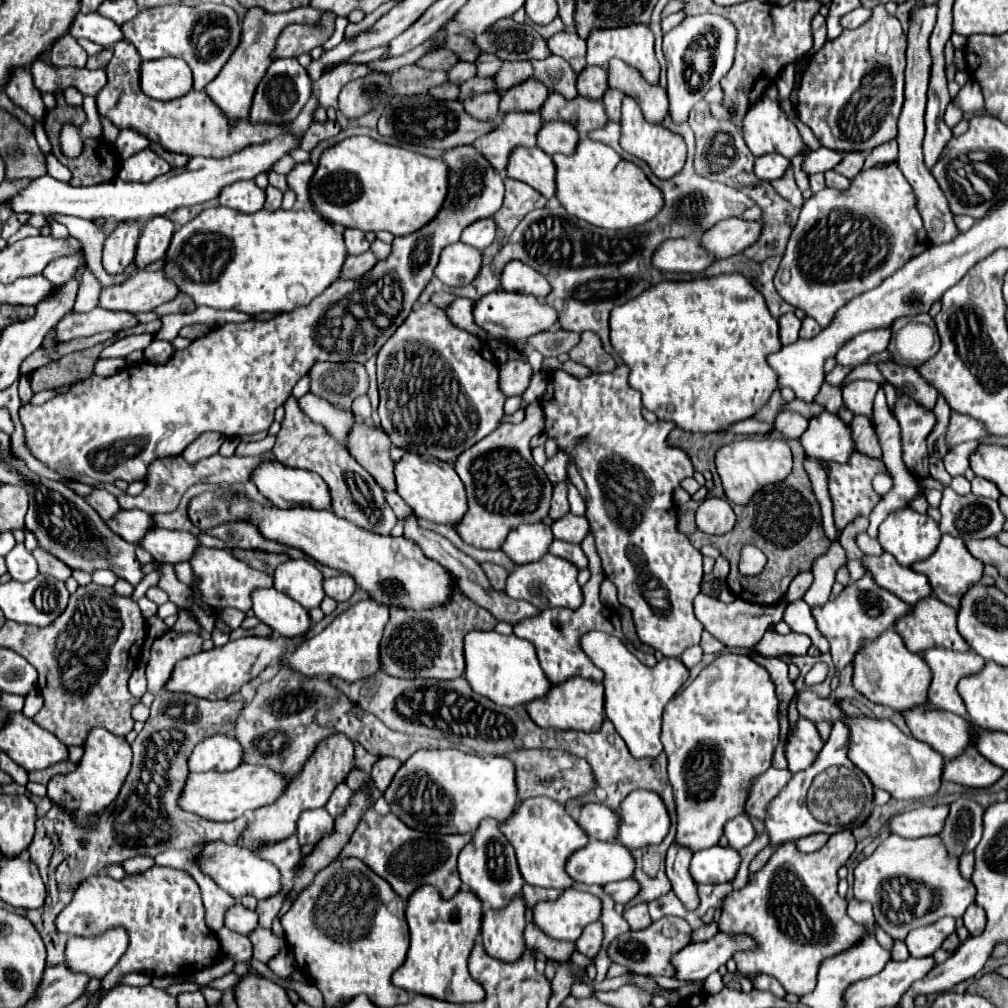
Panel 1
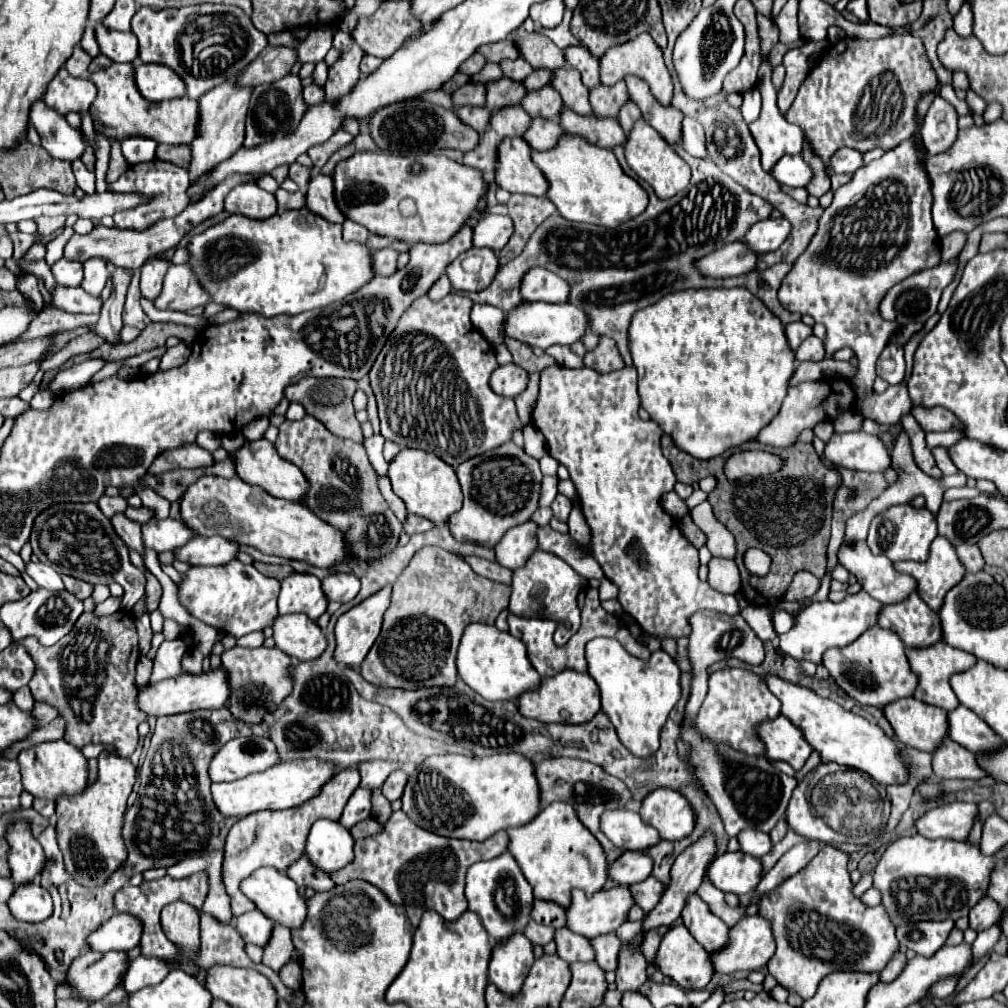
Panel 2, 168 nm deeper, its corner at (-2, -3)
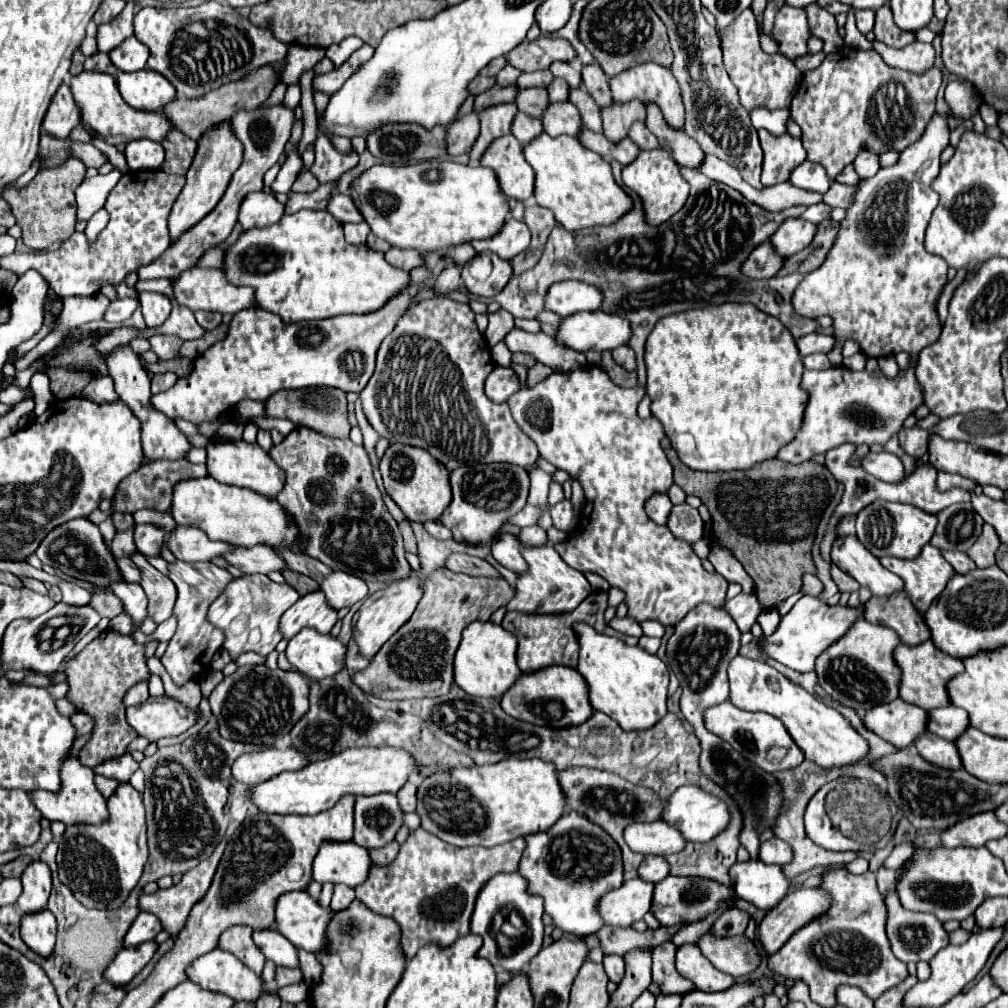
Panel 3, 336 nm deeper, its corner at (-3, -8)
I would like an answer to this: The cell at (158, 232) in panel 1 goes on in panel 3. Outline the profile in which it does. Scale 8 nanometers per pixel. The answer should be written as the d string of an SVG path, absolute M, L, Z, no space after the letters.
M143 291L143 293L139 293L139 303L141 303L141 309L143 309L145 323L151 329L159 327L161 323L165 323L165 319L171 313L171 301L163 293Z

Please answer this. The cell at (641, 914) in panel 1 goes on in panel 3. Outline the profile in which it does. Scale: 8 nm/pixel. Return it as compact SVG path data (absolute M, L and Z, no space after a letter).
M665 941L653 949L653 981L661 987L663 993L685 995L687 991L695 989L695 985L677 973L675 949L677 947L671 941Z

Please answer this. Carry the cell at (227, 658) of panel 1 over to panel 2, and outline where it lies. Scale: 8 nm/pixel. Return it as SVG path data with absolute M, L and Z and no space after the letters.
M224 668L208 670L202 672L200 676L192 676L182 672L178 678L162 680L158 684L148 684L144 690L138 692L138 708L148 716L148 718L160 718L160 716L174 716L182 712L192 712L192 710L216 710L226 704L230 688L226 686L226 672Z

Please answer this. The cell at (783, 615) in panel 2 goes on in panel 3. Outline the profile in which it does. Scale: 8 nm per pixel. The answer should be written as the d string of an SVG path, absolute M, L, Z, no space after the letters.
M763 609L761 611L761 615L759 615L757 621L759 621L761 629L763 629L763 637L769 637L769 635L773 635L777 631L779 619L781 619L781 615L779 615L777 609Z

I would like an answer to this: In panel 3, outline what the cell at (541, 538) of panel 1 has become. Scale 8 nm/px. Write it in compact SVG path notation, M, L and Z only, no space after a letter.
M501 533L493 543L491 543L491 551L493 557L499 565L503 565L505 569L521 575L527 571L527 563L521 557L521 541L517 535L511 533Z

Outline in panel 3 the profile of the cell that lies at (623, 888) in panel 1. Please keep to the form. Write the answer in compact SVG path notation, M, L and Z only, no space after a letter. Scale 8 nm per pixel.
M669 875L667 879L659 881L653 891L653 905L651 913L657 917L661 925L677 925L677 923L695 923L705 919L711 911L715 911L719 905L729 901L729 887L723 887L715 881L707 879L691 879L691 877L673 877Z

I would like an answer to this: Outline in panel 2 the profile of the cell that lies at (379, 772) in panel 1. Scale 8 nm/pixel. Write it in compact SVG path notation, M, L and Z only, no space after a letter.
M396 770L396 772L392 772L392 774L386 778L384 786L382 786L382 794L384 794L390 802L402 798L406 780L408 780L408 774L406 774L404 770Z

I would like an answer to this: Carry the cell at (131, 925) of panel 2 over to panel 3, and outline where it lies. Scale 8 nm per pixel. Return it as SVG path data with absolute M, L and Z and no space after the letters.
M141 911L135 921L131 923L125 939L123 939L123 947L135 947L139 943L145 943L145 941L151 941L157 933L161 931L161 923L155 915L151 913L145 913Z

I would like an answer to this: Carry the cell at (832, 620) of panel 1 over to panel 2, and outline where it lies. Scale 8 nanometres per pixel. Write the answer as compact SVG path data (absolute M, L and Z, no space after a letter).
M860 590L854 596L846 596L842 602L810 602L808 606L804 606L802 610L798 610L794 616L794 626L782 634L778 640L778 648L782 652L786 652L788 656L796 658L796 660L808 660L814 662L818 666L816 670L816 678L828 680L828 670L824 670L820 666L822 654L828 648L838 648L838 646L848 646L852 644L862 632L866 632L870 626L874 626L878 622L878 608L882 604L874 598L870 598L870 594L866 594L864 590Z

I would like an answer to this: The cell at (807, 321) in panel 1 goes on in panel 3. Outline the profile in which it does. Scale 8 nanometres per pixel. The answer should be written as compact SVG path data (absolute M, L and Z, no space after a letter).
M813 353L813 355L803 357L803 365L805 365L805 369L829 369L831 367L827 355L823 355L823 353Z

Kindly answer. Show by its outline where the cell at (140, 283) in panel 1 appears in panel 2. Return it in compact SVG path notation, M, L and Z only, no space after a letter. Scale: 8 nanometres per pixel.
M170 264L164 278L162 294L154 300L154 306L160 310L188 312L196 306L206 306L208 302L210 294L200 286L194 270L188 264Z

